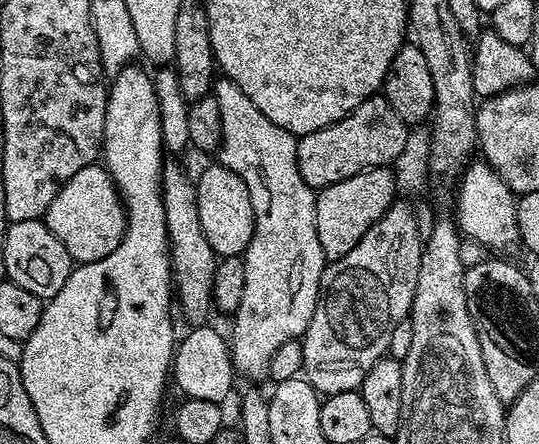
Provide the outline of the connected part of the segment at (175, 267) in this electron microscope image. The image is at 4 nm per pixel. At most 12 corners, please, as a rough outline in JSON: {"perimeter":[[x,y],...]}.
{"perimeter":[[163,163],[163,207],[177,302],[213,314],[217,255],[197,216],[195,182]]}

